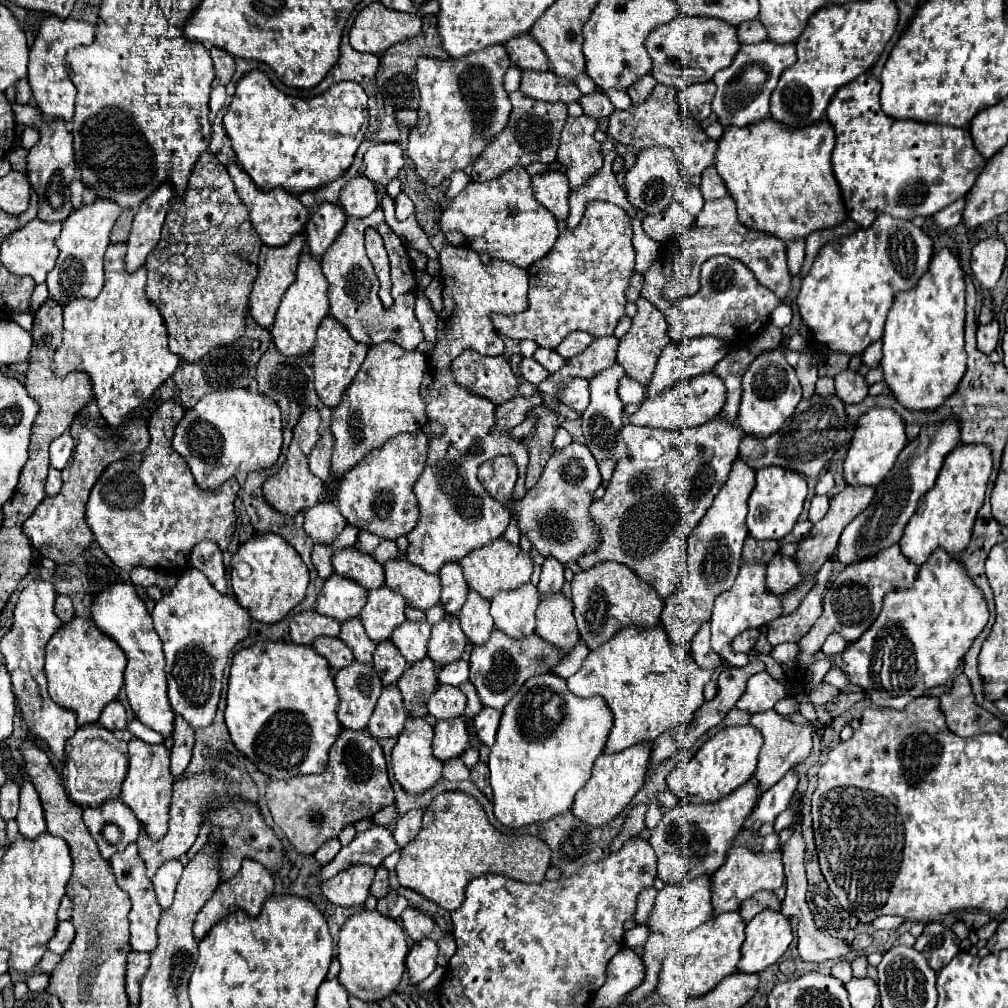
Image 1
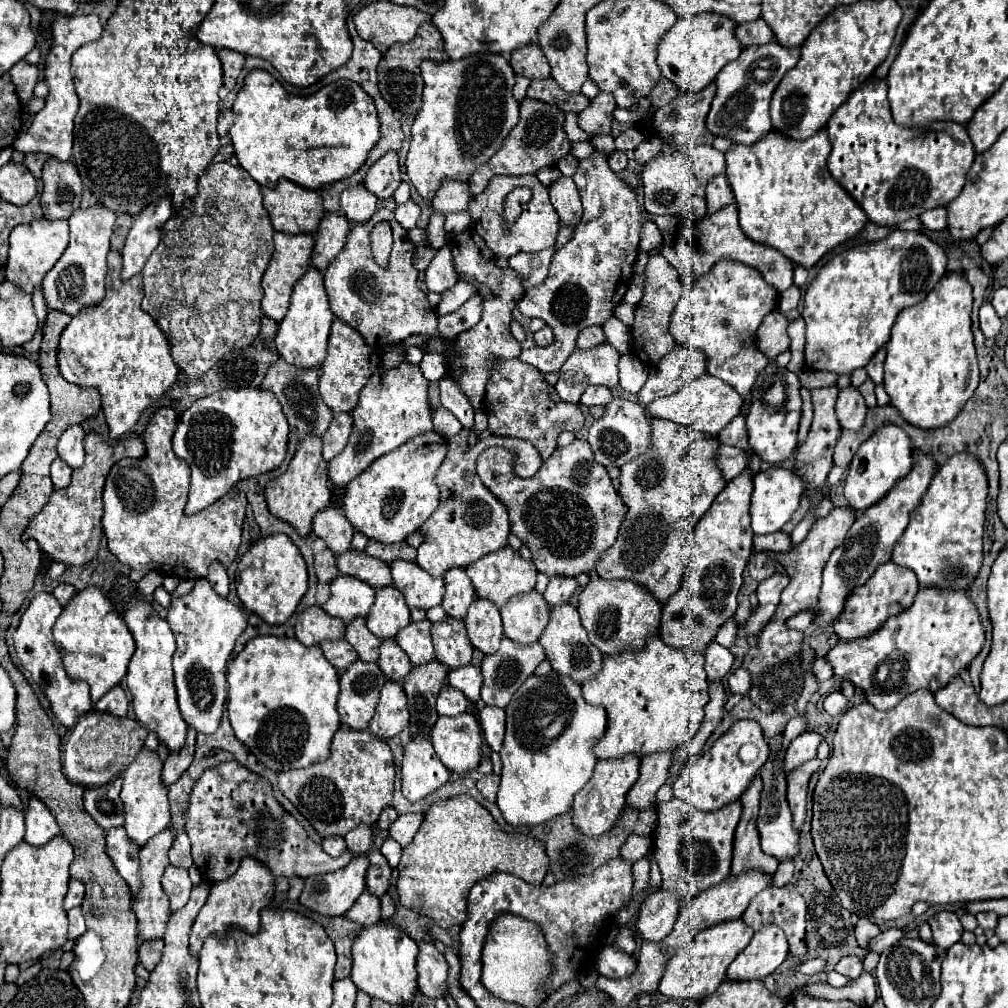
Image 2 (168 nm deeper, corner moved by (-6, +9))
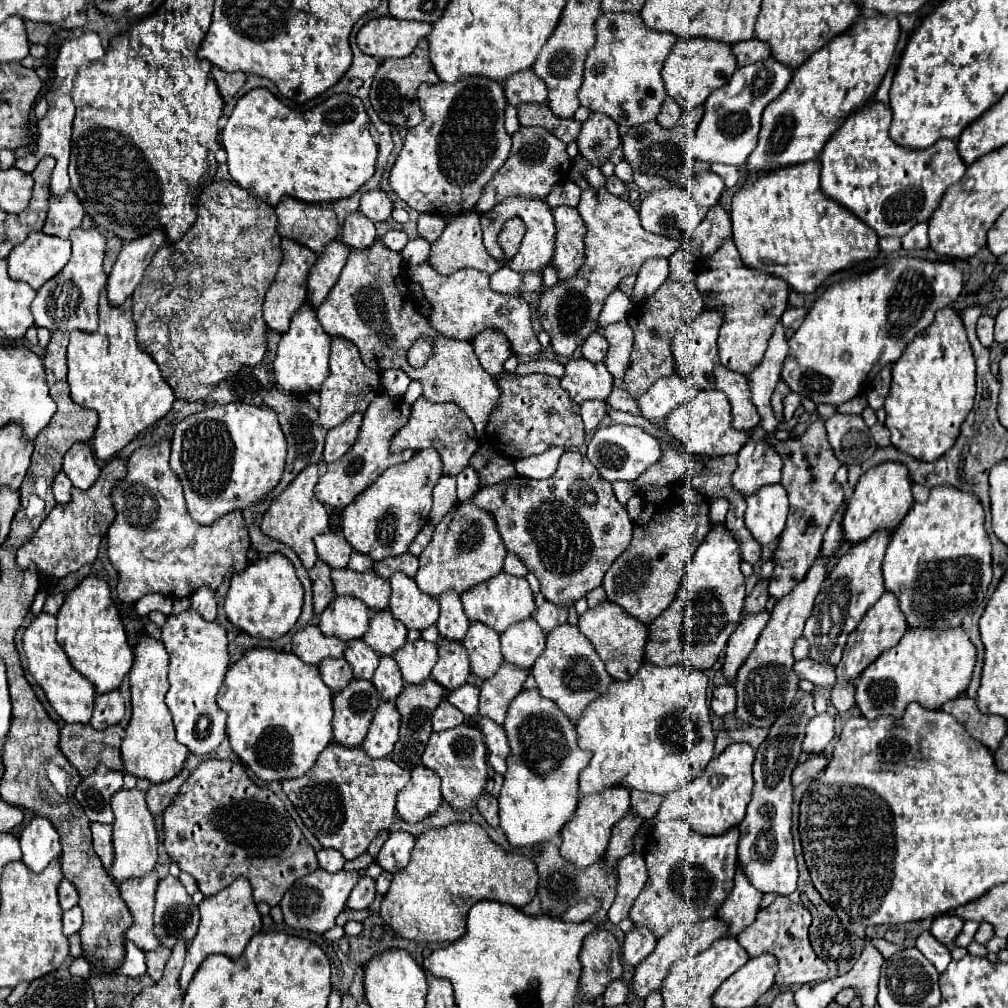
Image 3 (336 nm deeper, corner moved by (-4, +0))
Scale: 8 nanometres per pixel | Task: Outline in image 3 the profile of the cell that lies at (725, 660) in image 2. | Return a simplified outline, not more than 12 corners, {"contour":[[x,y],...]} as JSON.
{"contour":[[715,687],[711,711],[717,717],[735,711],[735,689]]}

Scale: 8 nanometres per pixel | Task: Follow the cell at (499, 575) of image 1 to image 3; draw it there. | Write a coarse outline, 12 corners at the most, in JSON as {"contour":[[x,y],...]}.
{"contour":[[505,571],[461,595],[469,621],[503,633],[535,611],[525,577]]}

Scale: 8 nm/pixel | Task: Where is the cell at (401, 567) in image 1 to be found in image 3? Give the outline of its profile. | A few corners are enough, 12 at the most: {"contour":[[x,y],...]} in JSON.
{"contour":[[397,571],[389,611],[407,629],[439,619],[439,601]]}

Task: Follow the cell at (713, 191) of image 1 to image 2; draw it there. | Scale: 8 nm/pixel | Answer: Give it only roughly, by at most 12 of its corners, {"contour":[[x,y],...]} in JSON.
{"contour":[[723,174],[711,178],[707,214],[733,204],[733,190]]}

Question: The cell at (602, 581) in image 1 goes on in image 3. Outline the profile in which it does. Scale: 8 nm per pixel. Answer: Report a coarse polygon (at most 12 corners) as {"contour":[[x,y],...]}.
{"contour":[[617,603],[579,617],[611,677],[643,663],[647,625]]}

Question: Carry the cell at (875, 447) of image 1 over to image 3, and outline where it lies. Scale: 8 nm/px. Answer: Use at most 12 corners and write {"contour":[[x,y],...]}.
{"contour":[[871,467],[847,501],[843,533],[859,543],[895,529],[913,505],[907,467]]}

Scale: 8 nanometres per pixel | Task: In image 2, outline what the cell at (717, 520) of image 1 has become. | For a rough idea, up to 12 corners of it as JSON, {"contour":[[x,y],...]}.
{"contour":[[743,472],[695,528],[659,636],[705,654],[753,550]]}

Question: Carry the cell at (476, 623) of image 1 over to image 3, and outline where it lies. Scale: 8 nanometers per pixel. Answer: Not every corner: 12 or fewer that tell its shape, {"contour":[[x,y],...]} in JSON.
{"contour":[[473,621],[461,643],[471,671],[493,677],[503,663],[499,633]]}

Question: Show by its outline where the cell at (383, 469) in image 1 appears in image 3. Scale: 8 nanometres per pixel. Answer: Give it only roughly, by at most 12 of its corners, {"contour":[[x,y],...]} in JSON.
{"contour":[[429,447],[343,509],[373,561],[407,553],[429,521],[441,457]]}

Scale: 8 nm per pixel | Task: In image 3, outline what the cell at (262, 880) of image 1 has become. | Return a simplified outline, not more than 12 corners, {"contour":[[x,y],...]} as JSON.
{"contour":[[239,877],[199,903],[201,923],[179,977],[185,991],[211,953],[239,957],[261,929]]}

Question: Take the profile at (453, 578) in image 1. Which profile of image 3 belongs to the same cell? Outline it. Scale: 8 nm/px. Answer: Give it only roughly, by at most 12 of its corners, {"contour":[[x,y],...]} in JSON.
{"contour":[[457,591],[437,597],[439,635],[461,641],[469,627]]}

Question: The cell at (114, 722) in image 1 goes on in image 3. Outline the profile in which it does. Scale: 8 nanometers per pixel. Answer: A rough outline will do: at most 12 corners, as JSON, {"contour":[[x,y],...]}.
{"contour":[[119,691],[95,699],[91,725],[107,729],[125,715]]}

